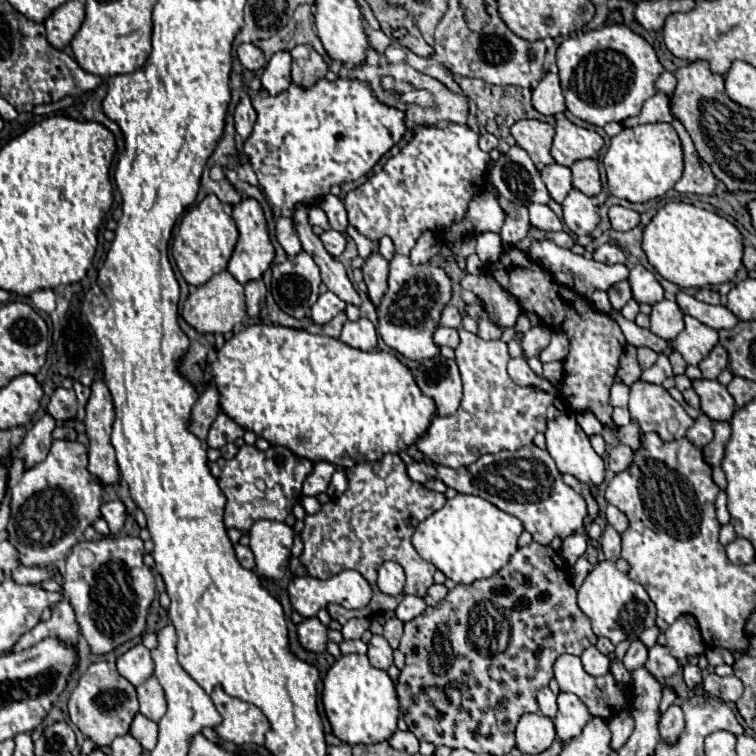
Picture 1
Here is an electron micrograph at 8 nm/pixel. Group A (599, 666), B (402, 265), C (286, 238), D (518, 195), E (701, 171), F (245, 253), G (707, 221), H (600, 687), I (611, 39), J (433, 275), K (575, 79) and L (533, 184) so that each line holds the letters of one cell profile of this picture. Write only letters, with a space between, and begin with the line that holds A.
A
B J
C
D L
E
F
G
H
I K

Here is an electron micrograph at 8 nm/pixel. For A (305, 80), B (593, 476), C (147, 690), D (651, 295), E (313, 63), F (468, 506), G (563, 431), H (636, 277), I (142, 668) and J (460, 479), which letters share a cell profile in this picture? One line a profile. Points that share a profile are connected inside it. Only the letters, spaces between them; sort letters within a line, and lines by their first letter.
A E
B G
C
D H
F
I
J

